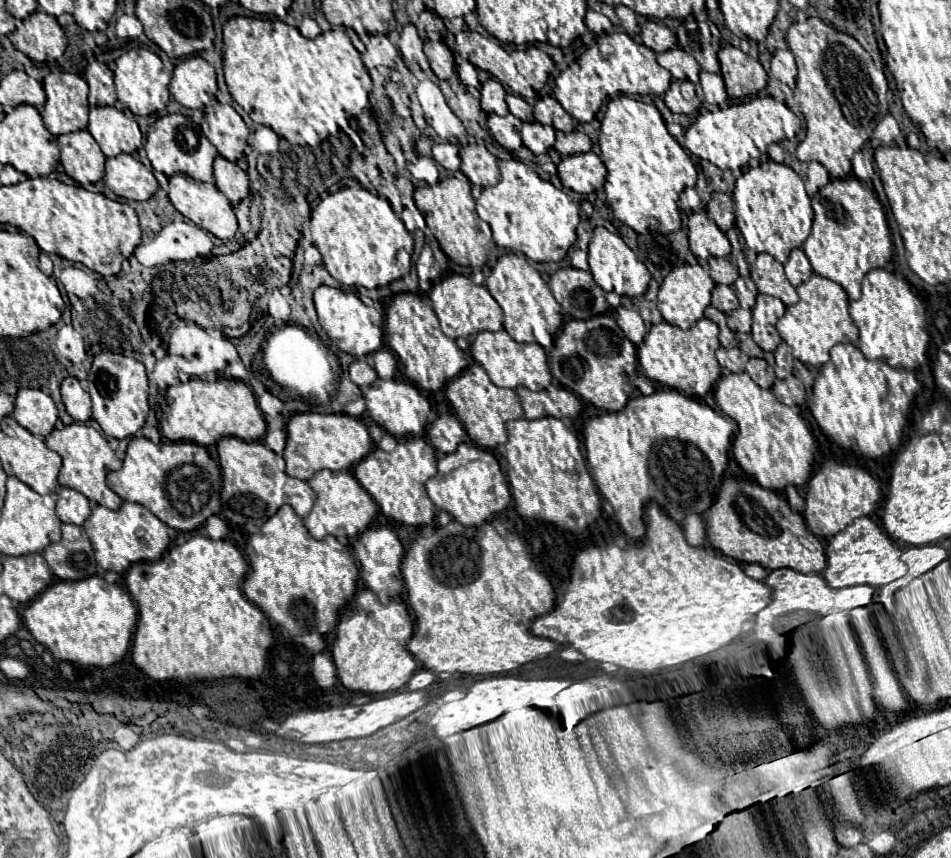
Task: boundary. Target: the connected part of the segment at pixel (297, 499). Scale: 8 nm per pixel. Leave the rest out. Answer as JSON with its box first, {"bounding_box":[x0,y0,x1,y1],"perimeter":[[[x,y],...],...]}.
{"bounding_box":[218,438,316,526],"perimeter":[[[240,438],[218,440],[218,462],[222,468],[222,516],[234,524],[262,526],[276,510],[290,504],[298,516],[306,516],[316,500],[308,482],[284,474],[284,458],[274,454],[262,442],[244,442]]]}

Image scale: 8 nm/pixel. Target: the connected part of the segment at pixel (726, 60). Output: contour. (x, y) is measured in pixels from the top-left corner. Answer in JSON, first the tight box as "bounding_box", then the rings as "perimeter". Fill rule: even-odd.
{"bounding_box":[718,44,768,98],"perimeter":[[[730,44],[724,46],[718,52],[718,60],[722,66],[722,78],[730,98],[752,96],[760,92],[768,82],[768,74],[764,72],[762,64],[744,54],[740,48],[734,48]]]}

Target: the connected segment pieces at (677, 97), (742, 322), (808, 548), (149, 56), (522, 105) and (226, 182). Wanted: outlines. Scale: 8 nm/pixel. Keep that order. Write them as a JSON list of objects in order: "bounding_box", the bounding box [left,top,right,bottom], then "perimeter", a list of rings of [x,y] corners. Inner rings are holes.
[{"bounding_box":[664,80,700,114],"perimeter":[[[672,80],[670,88],[668,88],[666,94],[664,94],[664,102],[666,102],[666,106],[668,106],[672,112],[680,112],[680,114],[692,114],[692,112],[696,112],[698,106],[700,106],[700,100],[698,100],[698,98],[690,100],[690,102],[682,98],[682,94],[680,94],[680,82],[678,82],[678,80]]]},{"bounding_box":[726,308,752,332],"perimeter":[[[736,308],[736,310],[730,310],[730,314],[726,314],[726,320],[732,332],[750,332],[752,312],[744,308]]]},{"bounding_box":[706,480,826,574],"perimeter":[[[724,480],[718,500],[706,514],[706,532],[710,544],[738,562],[758,562],[766,570],[792,568],[802,574],[822,572],[826,568],[824,546],[806,528],[804,518],[790,510],[784,496],[758,486],[754,480]]]},{"bounding_box":[114,48,172,116],"perimeter":[[[144,48],[124,52],[116,60],[116,70],[114,70],[114,86],[116,86],[118,102],[130,108],[130,112],[136,116],[164,114],[164,108],[170,100],[170,92],[168,92],[170,78],[172,78],[172,72],[164,68],[162,60],[154,52],[144,50]]]},{"bounding_box":[506,94,534,122],"perimeter":[[[508,94],[506,96],[506,102],[508,102],[508,108],[510,112],[520,118],[522,122],[534,122],[534,114],[532,114],[532,106],[524,102],[524,98],[516,96],[516,94]]]},{"bounding_box":[214,156,250,204],"perimeter":[[[218,156],[218,158],[214,160],[214,176],[216,176],[216,186],[218,186],[218,190],[220,190],[232,204],[238,204],[240,200],[248,198],[248,194],[250,194],[248,176],[246,176],[246,172],[244,172],[238,164],[234,164],[234,162]]]}]

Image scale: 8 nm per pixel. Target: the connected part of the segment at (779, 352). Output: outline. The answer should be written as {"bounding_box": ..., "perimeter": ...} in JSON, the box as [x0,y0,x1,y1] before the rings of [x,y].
{"bounding_box":[774,342,794,378],"perimeter":[[[782,342],[782,344],[774,350],[774,356],[776,356],[776,366],[774,366],[776,376],[778,376],[778,378],[790,376],[790,374],[792,374],[792,362],[794,362],[794,358],[792,358],[790,348],[786,346],[786,342]]]}

